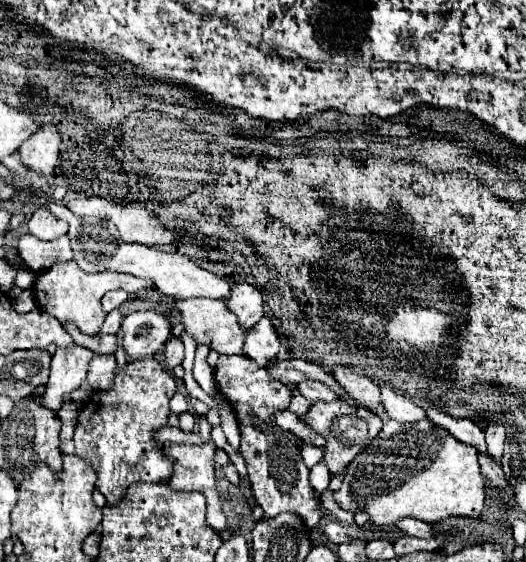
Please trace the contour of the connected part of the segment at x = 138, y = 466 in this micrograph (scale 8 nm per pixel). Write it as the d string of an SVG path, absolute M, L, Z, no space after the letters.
M154 358L134 360L128 364L126 370L116 370L114 386L108 392L94 392L90 402L80 410L76 428L88 428L88 430L82 436L74 434L76 456L88 460L96 470L98 474L96 488L104 494L108 506L118 504L124 498L126 488L134 482L164 482L172 476L172 462L164 458L162 444L152 438L152 432L166 424L166 418L170 414L168 402L174 392L176 392L174 376L168 370L164 370L158 360Z

